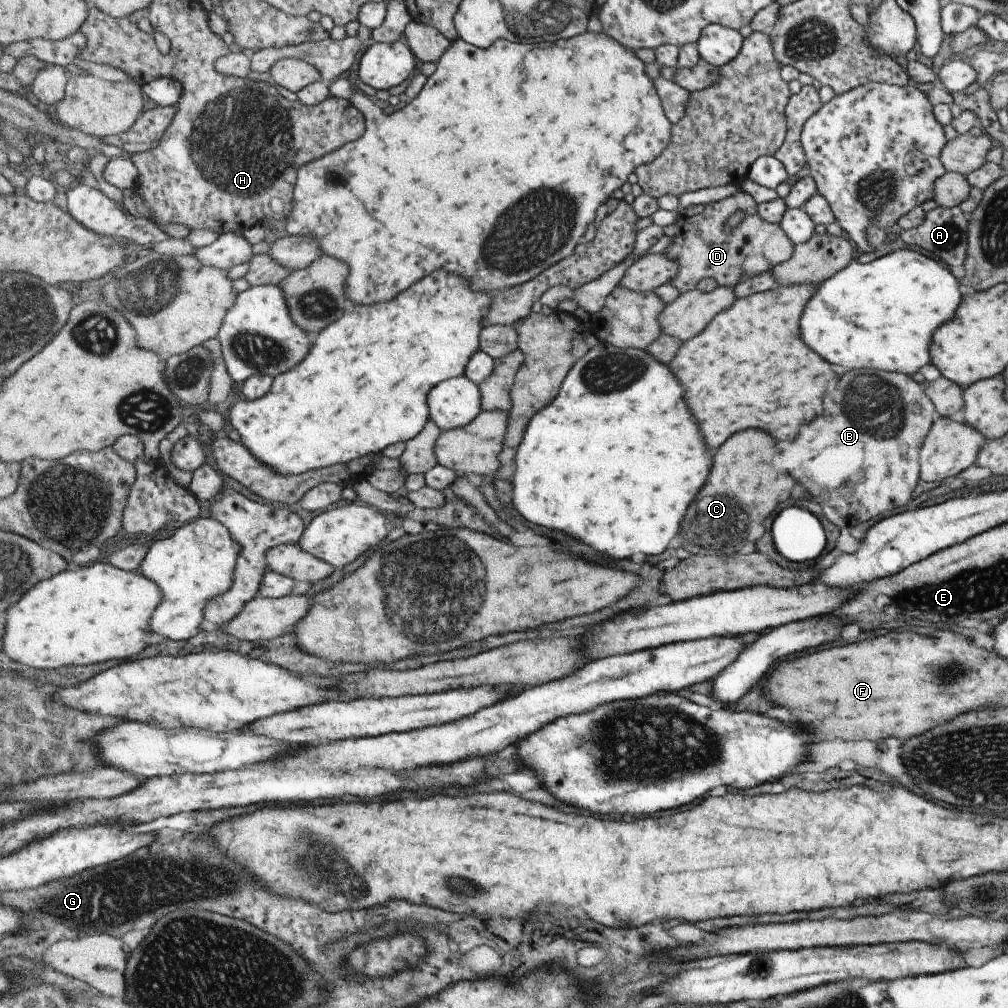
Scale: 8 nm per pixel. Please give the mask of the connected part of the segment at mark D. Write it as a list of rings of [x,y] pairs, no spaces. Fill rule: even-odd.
[[[745,191],[726,197],[720,201],[710,202],[702,205],[691,206],[684,210],[673,212],[675,220],[671,225],[664,228],[664,235],[673,236],[673,245],[663,252],[666,258],[670,258],[678,264],[678,273],[670,280],[679,293],[687,292],[696,288],[697,283],[703,279],[714,278],[718,285],[733,287],[742,280],[771,271],[775,265],[786,261],[792,256],[794,244],[783,232],[777,223],[763,220],[756,211],[756,202]],[[736,210],[744,212],[744,219],[730,233],[724,233],[722,226],[727,217]]]

